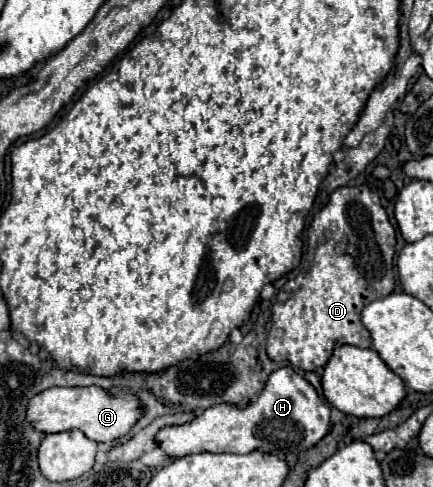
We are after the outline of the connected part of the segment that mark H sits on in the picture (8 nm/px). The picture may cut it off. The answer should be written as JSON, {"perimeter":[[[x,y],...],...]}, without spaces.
{"perimeter":[[[292,367],[274,371],[262,393],[254,403],[244,409],[236,405],[214,405],[196,415],[186,425],[166,427],[156,435],[160,449],[172,457],[184,457],[190,453],[248,453],[264,451],[272,455],[286,455],[288,451],[306,451],[318,445],[330,431],[330,405],[316,393],[316,389]]]}

